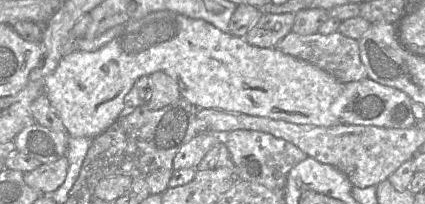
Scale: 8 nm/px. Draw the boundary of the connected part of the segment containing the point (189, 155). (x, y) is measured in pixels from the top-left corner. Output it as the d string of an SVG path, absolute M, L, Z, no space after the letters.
M208 131L201 134L188 143L183 145L173 160L174 170L184 168L196 168L207 154L207 152L216 144L221 142L220 134Z

